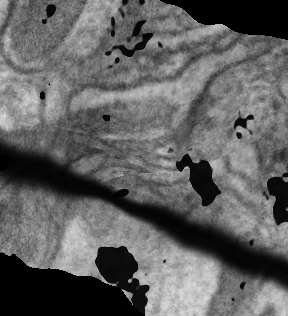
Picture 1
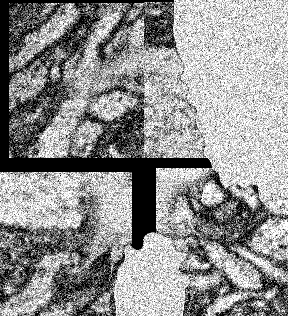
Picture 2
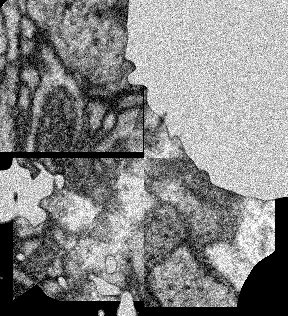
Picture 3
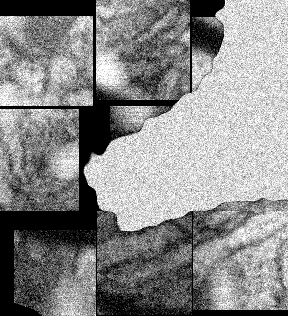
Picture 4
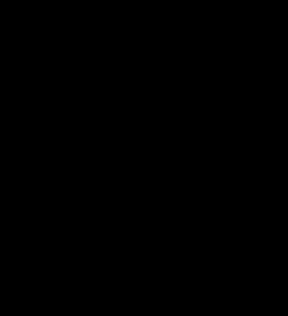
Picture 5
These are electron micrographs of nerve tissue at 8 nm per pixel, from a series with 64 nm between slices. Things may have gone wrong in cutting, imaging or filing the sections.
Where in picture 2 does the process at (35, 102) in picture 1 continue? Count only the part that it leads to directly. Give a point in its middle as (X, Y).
(84, 142)

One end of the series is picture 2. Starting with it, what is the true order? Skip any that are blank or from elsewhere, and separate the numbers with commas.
2, 4, 1, 3

